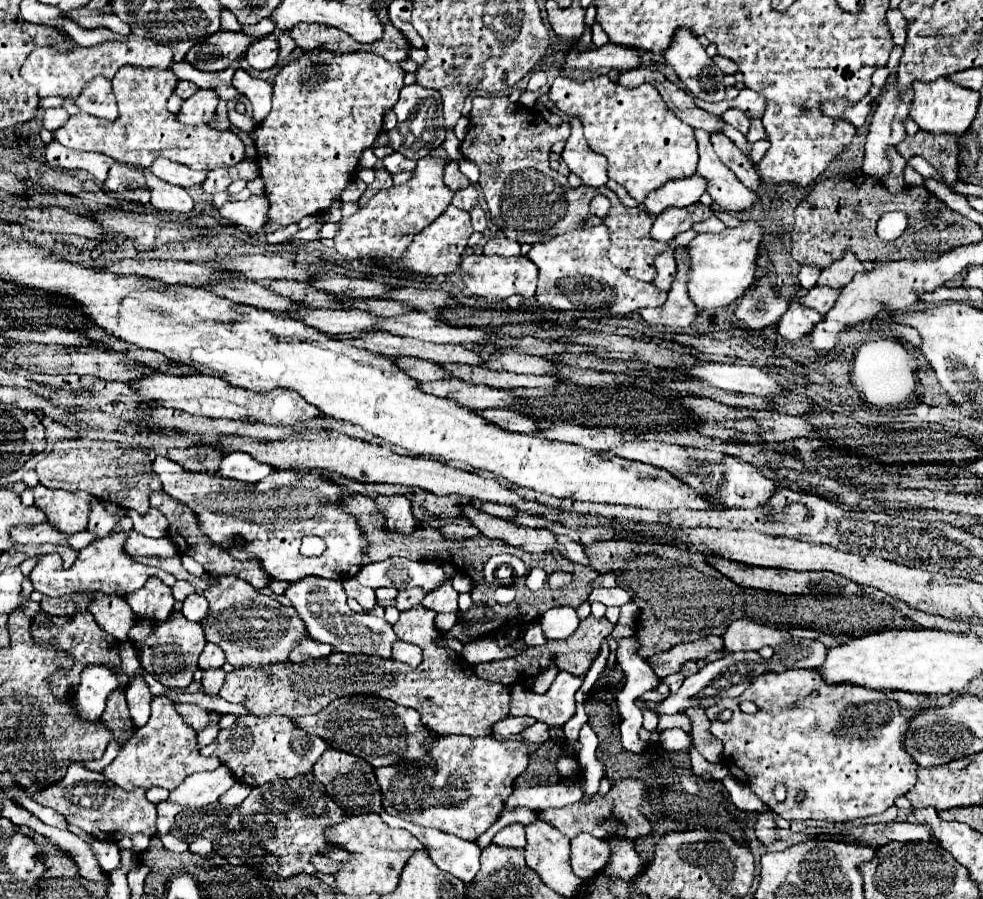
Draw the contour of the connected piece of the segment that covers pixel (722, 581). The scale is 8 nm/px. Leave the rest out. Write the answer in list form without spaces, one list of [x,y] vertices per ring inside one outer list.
[[[608,540],[584,546],[590,566],[598,574],[612,572],[620,588],[632,594],[640,616],[636,620],[636,638],[640,640],[640,656],[648,658],[656,652],[666,652],[676,644],[692,642],[710,634],[722,636],[730,622],[748,618],[752,622],[774,628],[810,628],[830,636],[856,638],[888,628],[916,628],[910,618],[902,616],[890,602],[878,600],[874,594],[852,596],[782,596],[772,592],[748,590],[724,578],[704,562],[702,554],[670,548],[662,544]]]

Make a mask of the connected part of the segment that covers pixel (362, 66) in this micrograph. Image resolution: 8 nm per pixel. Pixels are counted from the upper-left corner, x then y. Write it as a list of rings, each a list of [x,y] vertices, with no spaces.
[[[328,50],[304,52],[298,62],[280,68],[274,80],[272,112],[254,128],[254,144],[258,150],[260,178],[264,180],[264,194],[270,202],[264,232],[276,232],[282,226],[296,224],[304,216],[318,216],[330,210],[340,200],[346,184],[356,178],[360,154],[372,148],[376,136],[382,132],[384,112],[394,108],[398,94],[404,88],[404,70],[390,64],[374,52],[350,52],[334,56]]]

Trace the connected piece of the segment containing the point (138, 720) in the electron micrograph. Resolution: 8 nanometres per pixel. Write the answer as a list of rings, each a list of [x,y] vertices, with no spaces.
[[[136,674],[134,678],[130,678],[126,686],[126,702],[128,702],[130,718],[134,726],[142,728],[150,718],[150,702],[152,702],[152,694],[142,674]]]

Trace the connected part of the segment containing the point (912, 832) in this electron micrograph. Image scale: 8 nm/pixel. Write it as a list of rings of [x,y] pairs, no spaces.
[[[894,822],[894,824],[888,824],[884,828],[884,834],[888,840],[902,840],[902,842],[908,842],[908,840],[930,840],[930,830],[926,826],[920,826],[920,824],[910,824],[910,822]]]

